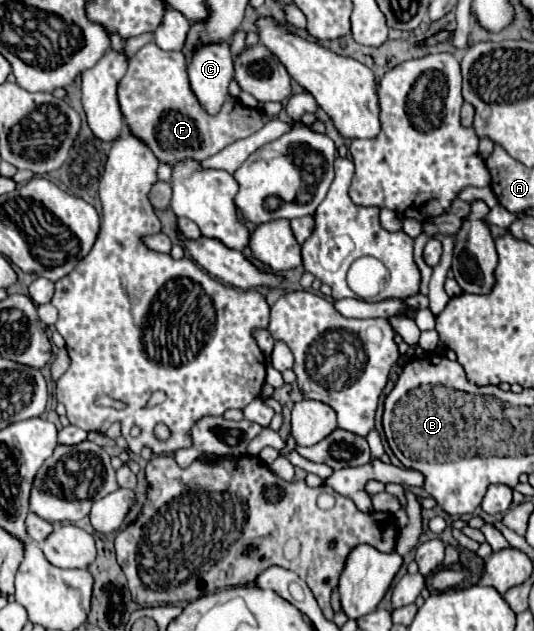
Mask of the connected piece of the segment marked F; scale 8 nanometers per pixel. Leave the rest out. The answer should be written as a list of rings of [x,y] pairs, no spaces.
[[[155,43],[143,45],[129,59],[129,69],[119,83],[119,103],[129,131],[149,145],[159,161],[169,165],[185,157],[203,161],[227,145],[253,135],[269,121],[263,111],[247,109],[233,97],[223,103],[217,115],[207,115],[191,91],[183,53],[163,51]]]

